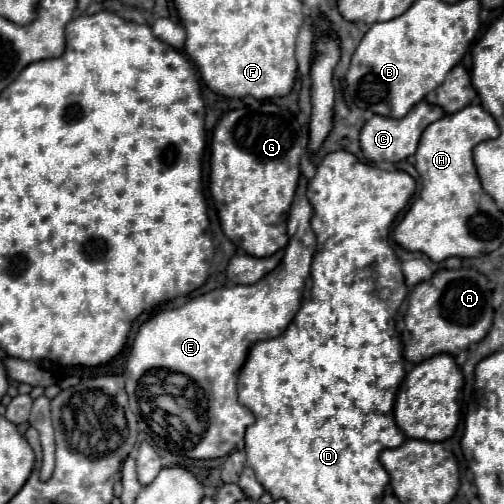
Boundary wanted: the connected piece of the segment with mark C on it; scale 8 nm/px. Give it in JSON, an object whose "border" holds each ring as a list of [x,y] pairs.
{"border":[[[426,100],[418,102],[404,118],[400,120],[394,120],[394,118],[384,118],[384,116],[372,116],[362,132],[360,132],[360,146],[362,146],[362,152],[366,154],[368,160],[372,162],[380,162],[380,160],[390,160],[390,162],[402,162],[406,160],[408,156],[412,156],[418,148],[418,142],[420,142],[420,136],[424,132],[424,128],[428,124],[432,124],[434,120],[442,118],[444,116],[444,110],[440,106],[434,106],[434,104],[428,104]]]}

